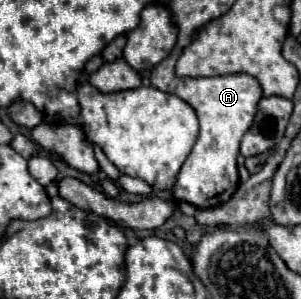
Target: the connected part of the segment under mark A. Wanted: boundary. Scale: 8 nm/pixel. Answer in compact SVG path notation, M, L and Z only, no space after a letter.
M177 45L167 58L154 66L150 82L154 88L176 94L184 102L188 102L198 116L200 136L182 164L176 182L172 186L172 196L180 202L188 202L196 208L214 208L230 200L230 196L238 188L238 170L236 156L238 146L244 132L250 128L256 112L256 104L262 98L262 88L258 80L250 74L224 74L214 78L178 78L175 74L175 64L182 53Z

